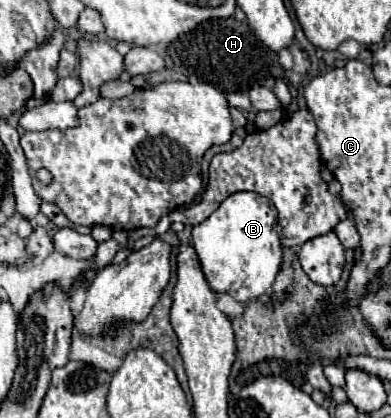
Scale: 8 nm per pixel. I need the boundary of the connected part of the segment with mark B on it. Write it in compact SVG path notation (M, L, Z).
M256 192L230 194L218 210L192 230L192 246L198 254L206 282L216 292L226 292L238 302L260 296L280 300L286 294L274 292L272 284L282 264L282 246L276 232L276 206Z

